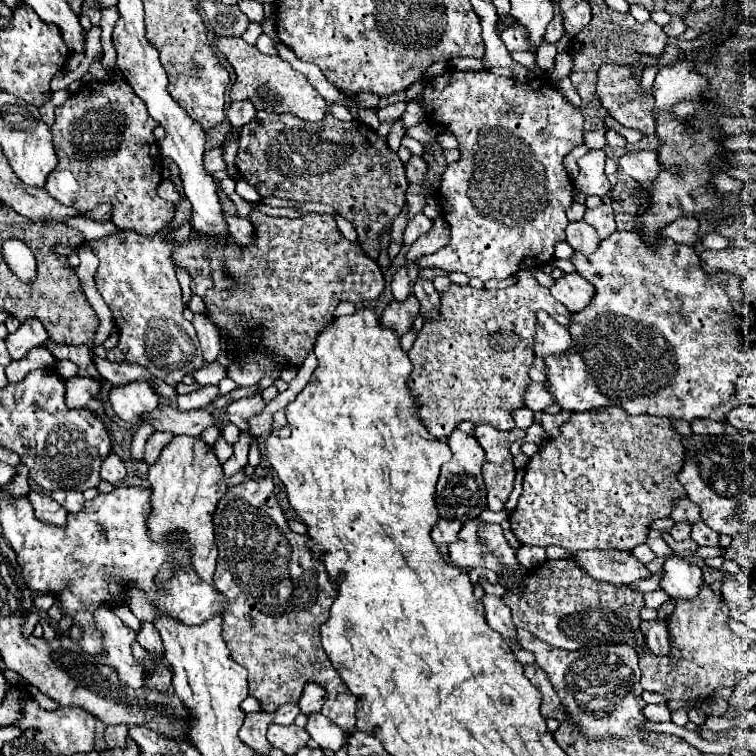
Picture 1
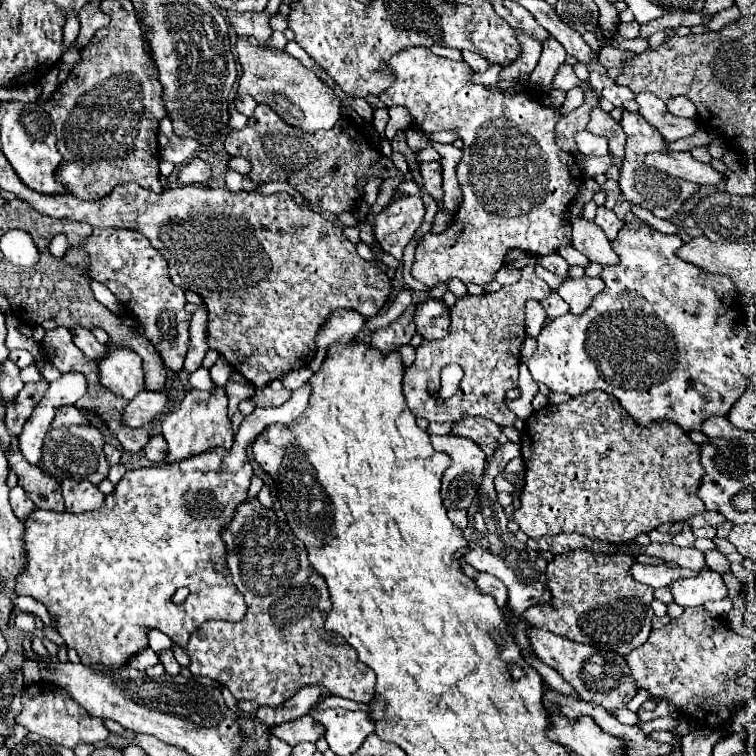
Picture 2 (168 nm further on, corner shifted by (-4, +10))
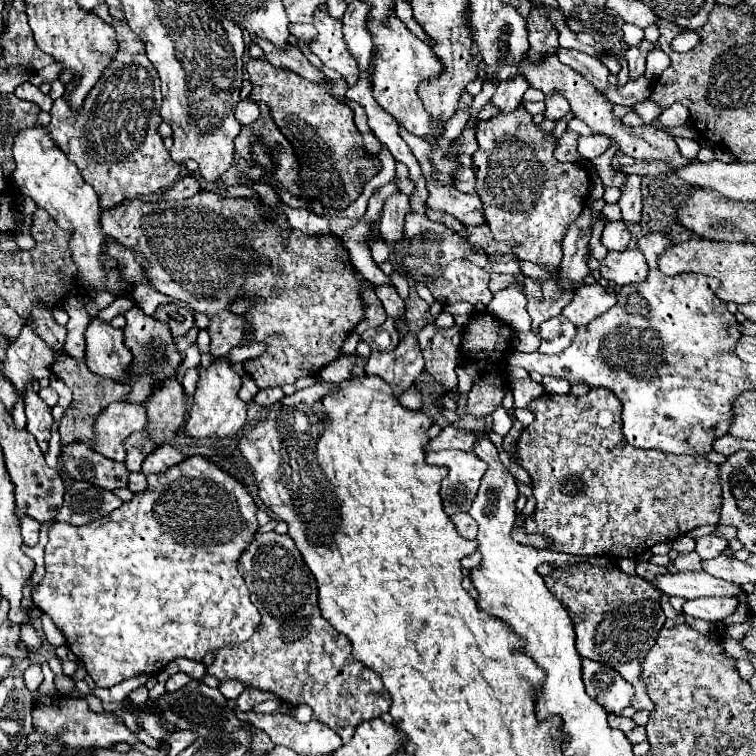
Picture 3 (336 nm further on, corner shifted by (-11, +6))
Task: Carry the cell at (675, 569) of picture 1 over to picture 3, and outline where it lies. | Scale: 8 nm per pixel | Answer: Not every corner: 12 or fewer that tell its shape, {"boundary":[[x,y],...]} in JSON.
{"boundary":[[695,598],[683,612],[709,622],[725,620],[737,598]]}

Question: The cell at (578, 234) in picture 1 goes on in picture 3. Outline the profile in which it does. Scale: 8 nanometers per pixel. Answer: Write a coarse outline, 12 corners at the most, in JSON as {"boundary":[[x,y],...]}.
{"boundary":[[635,248],[611,250],[599,272],[617,286],[641,282],[647,262]]}

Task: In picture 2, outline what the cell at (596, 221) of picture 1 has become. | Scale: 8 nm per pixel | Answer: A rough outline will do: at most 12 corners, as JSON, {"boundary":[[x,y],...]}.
{"boundary":[[598,208],[594,222],[614,240],[624,222],[612,210]]}

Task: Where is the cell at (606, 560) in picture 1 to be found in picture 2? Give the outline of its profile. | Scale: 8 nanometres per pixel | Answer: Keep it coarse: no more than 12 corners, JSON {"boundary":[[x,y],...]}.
{"boundary":[[634,564],[632,576],[652,588],[698,572],[668,564]]}

